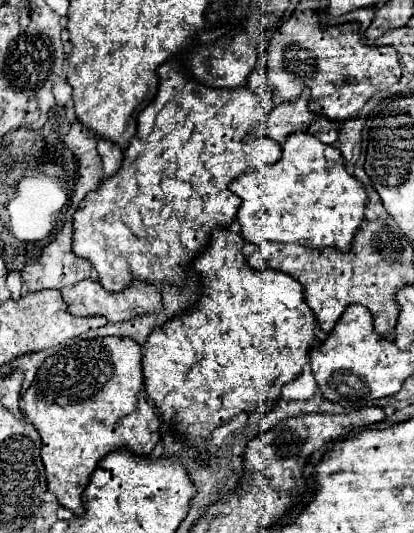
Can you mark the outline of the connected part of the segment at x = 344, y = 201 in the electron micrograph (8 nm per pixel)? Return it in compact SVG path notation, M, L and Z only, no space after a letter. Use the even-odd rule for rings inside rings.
M293 132L293 134L287 138L287 142L283 144L283 156L281 156L273 166L265 166L265 168L259 168L259 170L255 170L255 172L245 172L245 174L237 176L237 178L229 184L229 190L241 198L241 206L239 206L239 212L237 212L237 222L241 224L241 234L243 234L243 238L249 240L249 242L255 242L255 245L258 247L256 252L259 252L259 248L265 248L267 242L271 242L271 244L303 244L303 246L309 246L309 248L327 248L327 246L333 246L333 248L335 248L335 246L351 244L353 234L357 232L357 228L361 226L361 222L363 222L363 218L365 218L367 194L365 194L365 190L363 190L363 184L361 184L355 176L347 174L347 170L345 170L345 160L343 160L341 152L339 152L335 146L323 144L323 142L319 142L315 136L305 134L305 132Z

